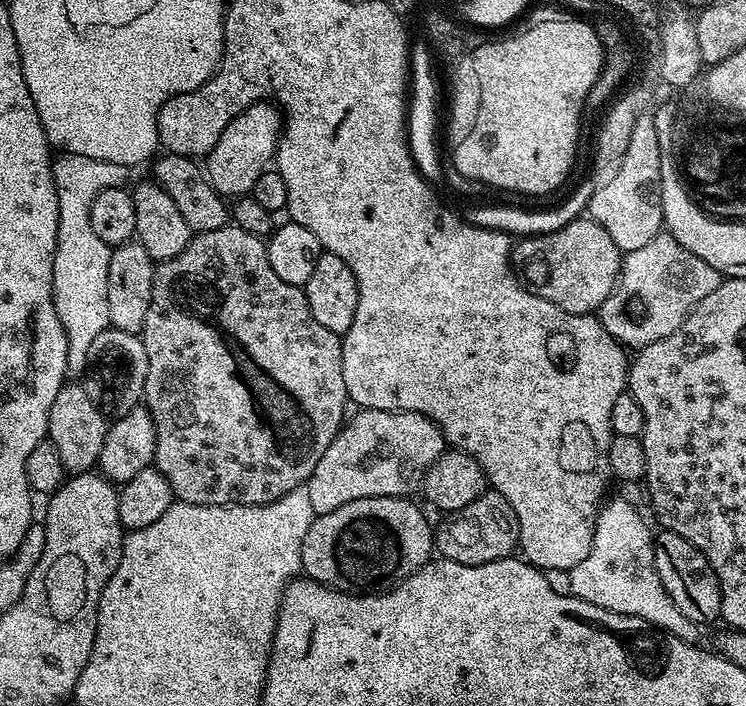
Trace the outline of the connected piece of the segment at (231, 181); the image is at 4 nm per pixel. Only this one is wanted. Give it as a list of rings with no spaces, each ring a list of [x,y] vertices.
[[[271,102],[252,104],[242,114],[238,114],[222,130],[222,138],[206,157],[206,175],[212,183],[212,189],[221,197],[239,198],[249,195],[258,182],[258,178],[273,163],[276,147],[280,145],[282,135],[282,113]]]

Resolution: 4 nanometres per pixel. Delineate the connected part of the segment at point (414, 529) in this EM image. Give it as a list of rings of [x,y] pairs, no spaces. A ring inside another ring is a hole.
[[[379,496],[378,498],[358,498],[358,502],[346,502],[330,514],[316,516],[306,538],[302,542],[300,566],[303,575],[310,580],[325,584],[339,592],[353,594],[379,594],[414,575],[423,564],[429,563],[434,552],[434,528],[423,517],[419,503],[411,504],[411,499],[402,496]]]

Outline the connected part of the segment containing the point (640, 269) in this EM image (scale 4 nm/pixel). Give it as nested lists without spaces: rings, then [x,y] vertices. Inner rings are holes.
[[[655,236],[623,253],[616,285],[598,309],[600,325],[625,349],[645,348],[650,342],[658,342],[658,338],[674,334],[698,302],[718,290],[721,279],[721,272],[714,270],[710,262],[698,258],[672,236]]]

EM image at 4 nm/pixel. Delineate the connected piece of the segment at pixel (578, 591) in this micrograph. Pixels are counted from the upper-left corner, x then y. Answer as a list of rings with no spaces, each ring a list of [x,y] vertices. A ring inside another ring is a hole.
[[[619,498],[610,500],[601,507],[599,514],[596,515],[596,529],[594,530],[594,542],[590,546],[590,554],[586,554],[586,558],[582,558],[582,562],[578,562],[578,566],[574,566],[570,571],[543,569],[550,590],[563,596],[574,595],[582,602],[602,606],[614,614],[622,614],[625,618],[631,618],[633,621],[636,619],[636,622],[643,622],[653,629],[667,632],[669,636],[684,640],[687,644],[696,644],[699,641],[700,632],[702,632],[701,625],[686,618],[682,614],[682,610],[678,610],[678,606],[674,606],[674,598],[670,598],[670,594],[666,594],[666,586],[662,586],[662,582],[658,578],[658,570],[654,562],[654,546],[652,545],[653,529],[648,529],[648,524],[643,520],[644,516],[640,510]]]

